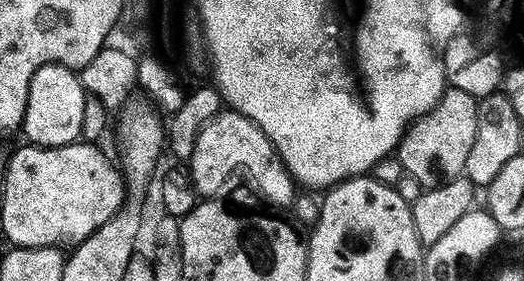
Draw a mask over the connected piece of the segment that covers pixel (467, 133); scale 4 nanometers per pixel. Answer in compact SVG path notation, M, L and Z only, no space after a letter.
M449 86L439 102L405 131L396 158L421 188L437 187L463 174L477 128L477 102L472 94Z

